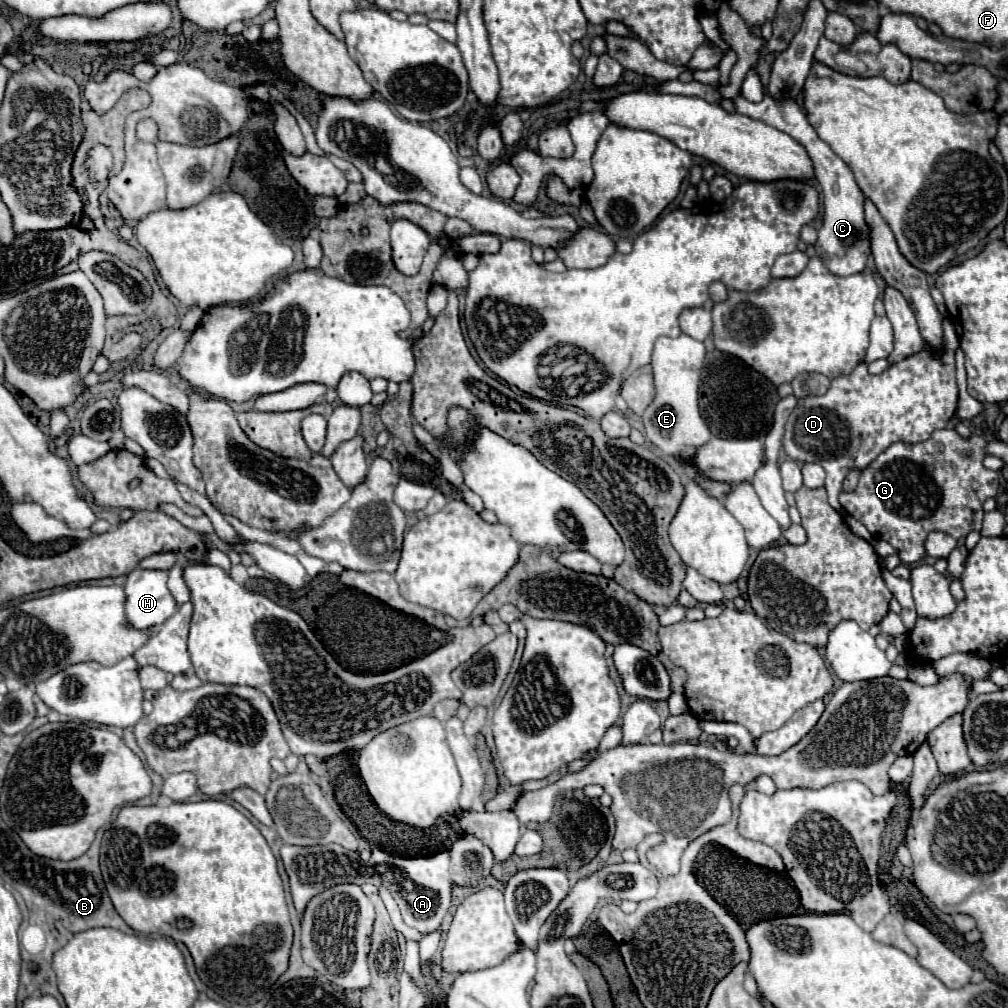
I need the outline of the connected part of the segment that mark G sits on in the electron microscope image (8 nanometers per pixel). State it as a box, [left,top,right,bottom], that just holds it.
[840,428,1000,564]

